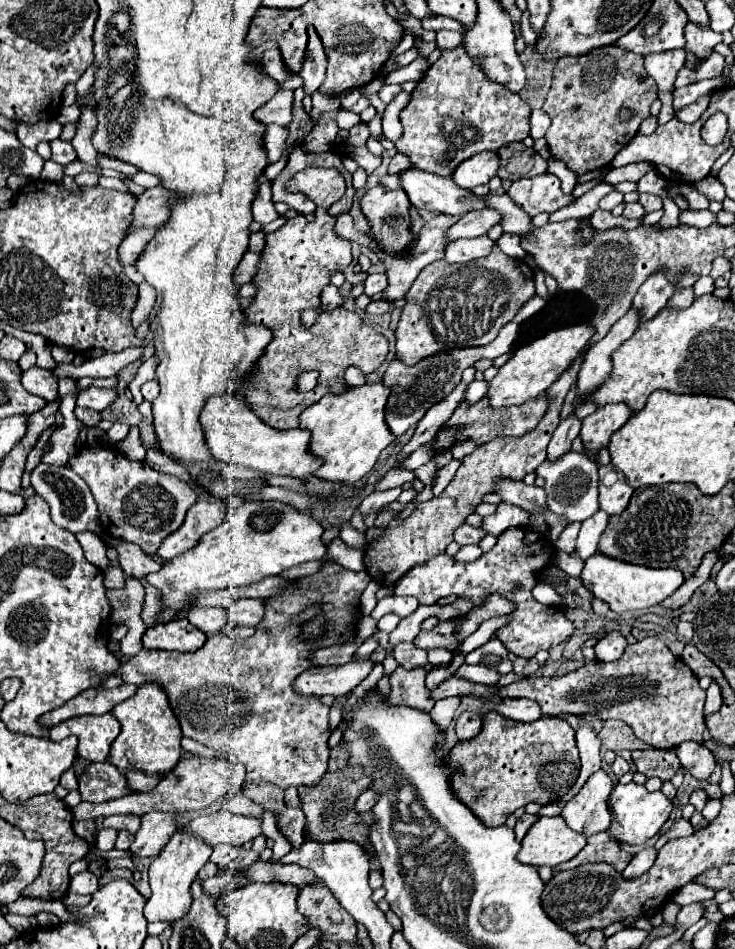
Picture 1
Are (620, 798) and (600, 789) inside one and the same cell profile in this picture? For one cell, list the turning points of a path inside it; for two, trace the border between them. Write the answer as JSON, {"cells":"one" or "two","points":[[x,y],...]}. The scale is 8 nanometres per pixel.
{"cells":"two","points":[[606,831],[611,824],[611,814],[608,808],[608,800],[610,794],[612,793],[612,790],[614,789],[615,784]]}

